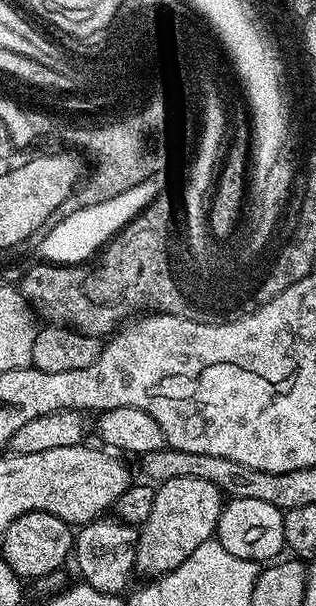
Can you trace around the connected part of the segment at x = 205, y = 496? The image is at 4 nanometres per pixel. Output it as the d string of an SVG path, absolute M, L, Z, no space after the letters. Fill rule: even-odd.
M172 478L154 488L152 514L140 525L138 543L134 546L134 566L142 578L157 578L174 572L201 544L218 531L224 493L204 478Z

